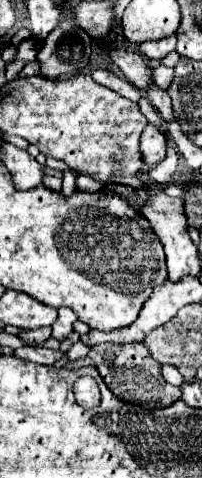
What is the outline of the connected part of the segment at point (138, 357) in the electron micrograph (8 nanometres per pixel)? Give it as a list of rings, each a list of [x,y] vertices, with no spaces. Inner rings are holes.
[[[133,343],[133,345],[105,345],[105,353],[93,357],[87,355],[83,359],[75,363],[67,363],[67,367],[83,367],[83,365],[95,365],[103,377],[103,381],[107,383],[107,387],[111,389],[111,393],[115,397],[119,397],[121,401],[133,403],[133,405],[153,405],[153,407],[167,407],[171,403],[175,403],[181,397],[181,387],[169,385],[163,375],[161,375],[161,363],[153,361],[153,357],[149,357],[149,351],[145,349],[143,343]]]

